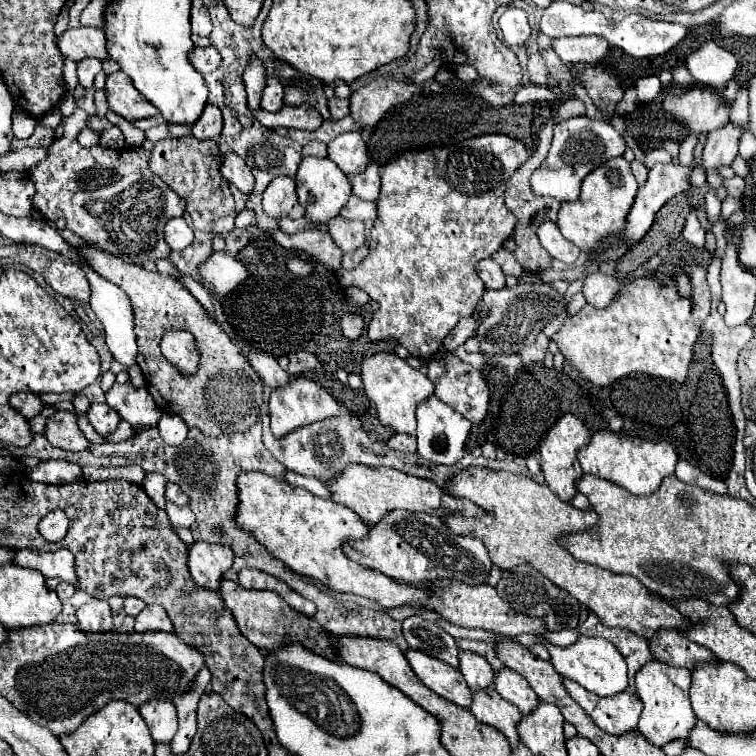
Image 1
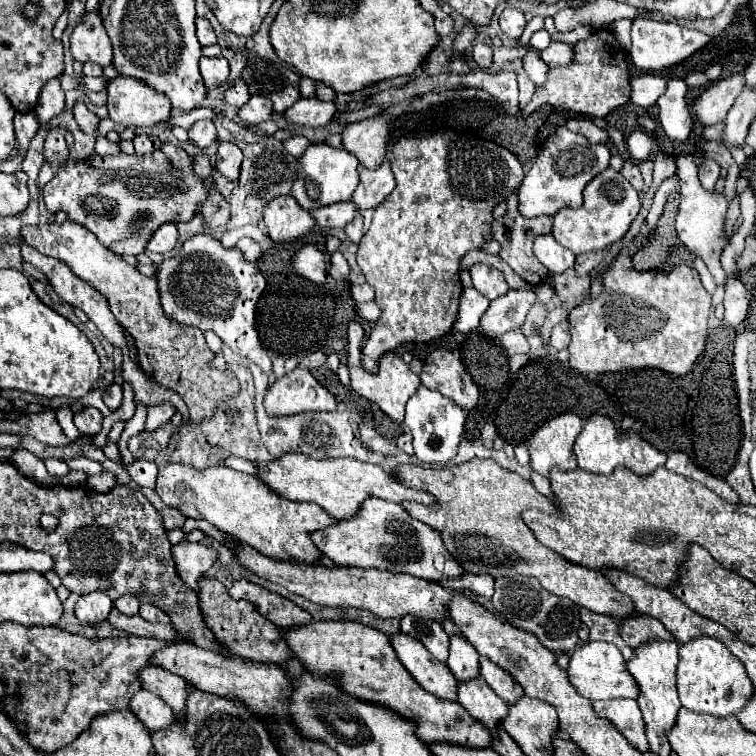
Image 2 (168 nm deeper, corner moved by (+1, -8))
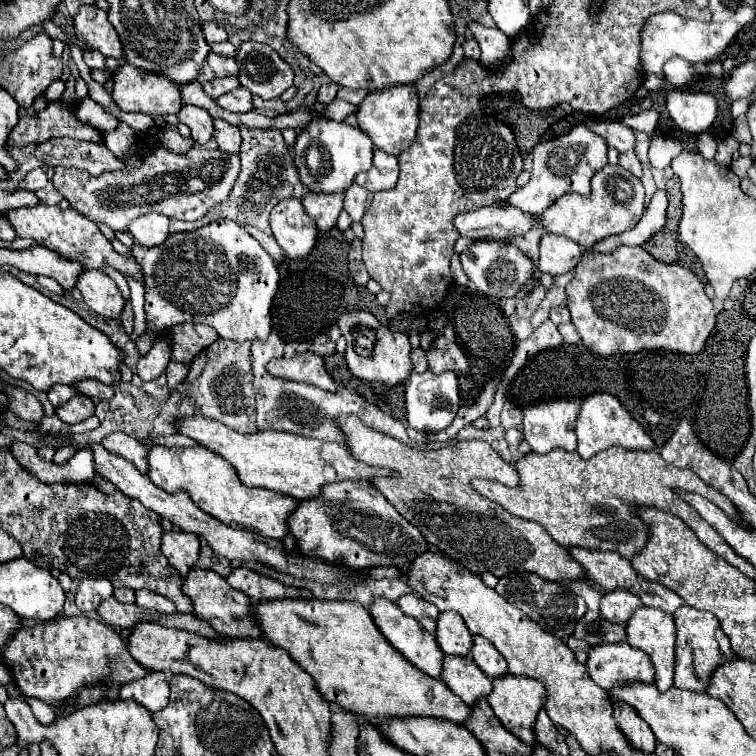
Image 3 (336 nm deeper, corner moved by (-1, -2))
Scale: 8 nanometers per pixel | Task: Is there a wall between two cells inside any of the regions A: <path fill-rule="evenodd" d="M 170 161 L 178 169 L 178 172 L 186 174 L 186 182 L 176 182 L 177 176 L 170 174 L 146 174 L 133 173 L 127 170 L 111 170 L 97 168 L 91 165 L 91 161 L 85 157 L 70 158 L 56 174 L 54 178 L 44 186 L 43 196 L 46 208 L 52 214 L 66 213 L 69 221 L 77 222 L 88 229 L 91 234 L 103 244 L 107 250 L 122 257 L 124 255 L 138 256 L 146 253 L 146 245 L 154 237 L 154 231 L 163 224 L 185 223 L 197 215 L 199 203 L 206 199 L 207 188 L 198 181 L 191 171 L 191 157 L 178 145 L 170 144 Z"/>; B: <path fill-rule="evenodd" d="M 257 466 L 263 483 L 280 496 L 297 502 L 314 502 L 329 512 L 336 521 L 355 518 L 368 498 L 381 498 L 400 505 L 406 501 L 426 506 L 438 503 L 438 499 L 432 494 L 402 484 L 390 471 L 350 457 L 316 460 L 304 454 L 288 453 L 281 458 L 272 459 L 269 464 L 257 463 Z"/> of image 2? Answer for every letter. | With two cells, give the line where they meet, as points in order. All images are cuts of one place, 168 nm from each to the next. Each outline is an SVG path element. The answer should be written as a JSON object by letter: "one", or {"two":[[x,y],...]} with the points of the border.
{"A":"one","B":"one"}

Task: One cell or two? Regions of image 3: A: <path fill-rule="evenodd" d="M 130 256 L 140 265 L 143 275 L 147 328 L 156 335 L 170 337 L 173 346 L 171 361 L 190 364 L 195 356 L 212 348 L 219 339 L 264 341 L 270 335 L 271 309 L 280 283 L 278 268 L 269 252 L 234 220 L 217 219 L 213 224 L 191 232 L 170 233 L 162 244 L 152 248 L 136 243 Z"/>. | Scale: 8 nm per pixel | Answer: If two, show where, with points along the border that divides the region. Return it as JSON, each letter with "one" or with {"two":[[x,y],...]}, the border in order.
{"A":{"two":[[166,333],[170,326],[198,322],[210,326],[219,338]]}}

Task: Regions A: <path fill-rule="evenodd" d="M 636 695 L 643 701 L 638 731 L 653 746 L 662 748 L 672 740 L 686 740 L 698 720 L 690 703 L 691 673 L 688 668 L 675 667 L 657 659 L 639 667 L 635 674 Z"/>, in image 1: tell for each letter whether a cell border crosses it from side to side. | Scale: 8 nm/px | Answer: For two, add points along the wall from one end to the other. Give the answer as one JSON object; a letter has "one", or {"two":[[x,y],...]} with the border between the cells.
{"A":"one"}

